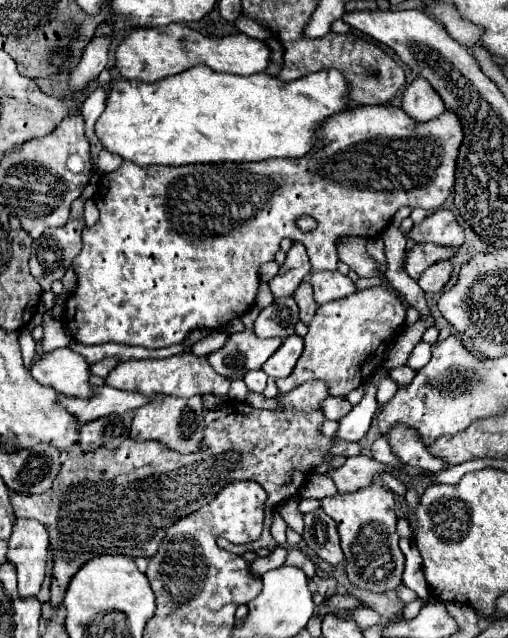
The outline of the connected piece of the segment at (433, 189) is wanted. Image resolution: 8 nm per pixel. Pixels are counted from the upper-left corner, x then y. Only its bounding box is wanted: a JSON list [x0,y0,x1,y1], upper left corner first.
[66,104,464,348]

